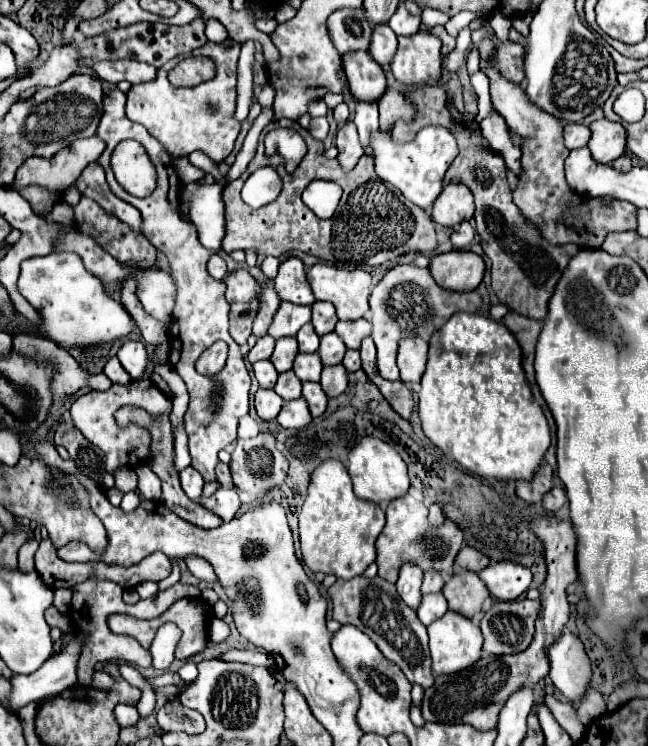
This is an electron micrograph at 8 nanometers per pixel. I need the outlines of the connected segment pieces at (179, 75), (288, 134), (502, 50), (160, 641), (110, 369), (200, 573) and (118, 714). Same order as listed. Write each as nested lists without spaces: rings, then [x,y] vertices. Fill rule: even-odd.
[[[191,56],[181,60],[171,72],[169,82],[173,86],[195,86],[201,84],[215,74],[215,64],[207,56]]]
[[[275,128],[267,136],[267,158],[279,156],[283,160],[283,168],[293,172],[299,166],[299,160],[305,156],[305,142],[303,138],[291,128]]]
[[[497,42],[495,44],[495,60],[497,66],[505,66],[507,80],[513,80],[513,84],[521,84],[525,80],[523,74],[523,46],[517,42]]]
[[[163,624],[149,648],[151,656],[153,656],[153,668],[163,668],[167,670],[171,666],[171,662],[175,660],[175,646],[179,640],[179,632],[175,632],[173,624]]]
[[[115,356],[107,360],[107,364],[105,364],[105,374],[107,374],[109,380],[115,382],[115,384],[127,384],[127,382],[131,382],[131,376],[123,370],[123,366],[119,364],[119,360],[117,360]]]
[[[187,556],[185,564],[187,564],[187,568],[191,570],[191,574],[195,578],[199,578],[203,582],[215,582],[217,580],[217,576],[215,576],[215,572],[213,572],[213,568],[207,560],[203,560],[199,556]]]
[[[117,704],[117,706],[115,706],[115,718],[117,718],[119,726],[125,728],[125,726],[137,724],[139,712],[137,712],[135,706],[129,706],[129,704]]]

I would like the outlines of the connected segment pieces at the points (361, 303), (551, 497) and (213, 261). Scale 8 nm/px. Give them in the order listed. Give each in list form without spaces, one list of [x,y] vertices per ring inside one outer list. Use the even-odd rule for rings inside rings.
[[[317,262],[307,270],[307,282],[315,294],[315,300],[331,302],[337,308],[339,320],[357,320],[363,318],[369,310],[369,294],[371,294],[371,274],[365,270],[339,270],[335,266],[327,266]]]
[[[555,484],[545,496],[543,496],[543,508],[549,512],[557,512],[565,504],[565,490],[561,484]]]
[[[213,254],[207,262],[207,272],[215,278],[215,280],[223,280],[223,276],[227,274],[227,264],[219,254]]]

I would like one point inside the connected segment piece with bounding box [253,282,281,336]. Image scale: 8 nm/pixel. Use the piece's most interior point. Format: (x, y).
(268, 300)

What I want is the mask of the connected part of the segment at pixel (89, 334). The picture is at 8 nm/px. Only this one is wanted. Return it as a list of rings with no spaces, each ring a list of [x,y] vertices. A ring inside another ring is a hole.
[[[53,252],[21,262],[19,290],[29,304],[41,312],[41,332],[67,348],[101,344],[125,336],[133,328],[127,310],[105,294],[103,284],[85,270],[83,260],[75,252]],[[67,334],[67,336],[65,336]],[[67,338],[67,342],[65,342]]]

